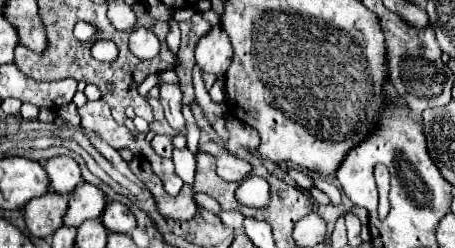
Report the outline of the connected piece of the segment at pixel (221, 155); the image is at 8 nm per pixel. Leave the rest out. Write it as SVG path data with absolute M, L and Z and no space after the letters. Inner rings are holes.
M205 142L205 144L199 144L199 150L203 152L209 152L215 156L217 160L217 174L223 178L223 180L229 180L229 182L239 182L239 180L245 180L247 176L251 176L251 164L247 160L241 160L237 158L235 154L231 154L225 146L221 146L219 142Z

